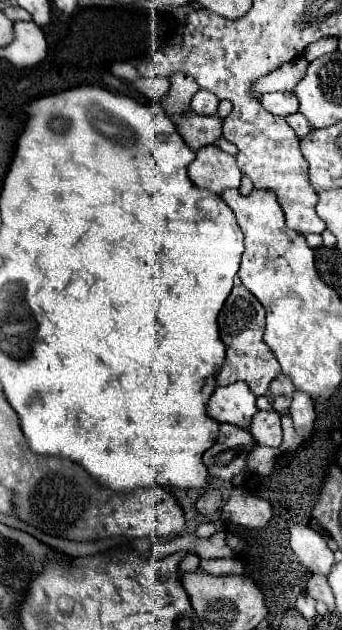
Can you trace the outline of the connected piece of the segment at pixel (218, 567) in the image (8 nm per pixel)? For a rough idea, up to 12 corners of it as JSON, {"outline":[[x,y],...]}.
{"outline":[[201,559],[211,575],[243,575],[239,559]]}

